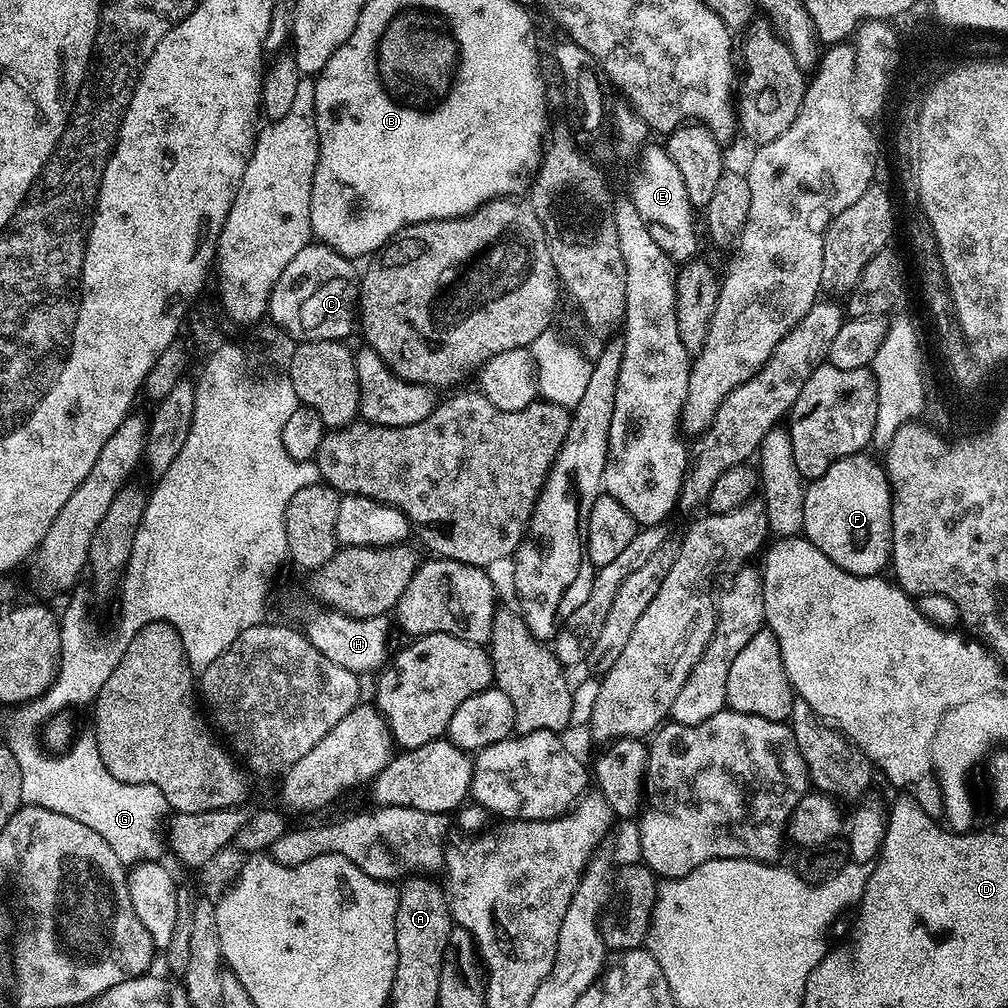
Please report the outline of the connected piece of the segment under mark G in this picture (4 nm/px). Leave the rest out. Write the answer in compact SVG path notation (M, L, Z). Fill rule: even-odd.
M47 689L38 699L29 700L19 705L19 722L12 722L6 730L4 743L18 762L22 773L22 794L25 805L36 804L40 808L54 810L55 813L74 818L76 822L88 826L98 833L110 845L118 860L125 866L133 866L140 861L159 861L162 836L156 830L169 815L170 807L162 790L150 783L124 783L114 778L102 763L102 756L96 754L96 768L100 768L100 776L92 780L92 784L69 784L72 776L52 776L52 764L55 757L45 756L40 752L38 739L39 728L49 716L59 715L61 712L52 708L52 692Z

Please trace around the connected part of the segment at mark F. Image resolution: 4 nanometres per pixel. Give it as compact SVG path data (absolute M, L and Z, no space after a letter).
M857 454L855 456L847 456L846 458L838 458L838 462L834 462L830 466L830 470L826 470L826 474L822 474L822 478L811 481L804 489L804 531L803 535L814 546L818 546L822 550L822 554L826 554L826 558L830 558L842 570L846 570L855 576L879 576L885 569L889 567L892 559L892 489L888 486L888 474L884 470L883 463L879 459L871 460L868 454Z

